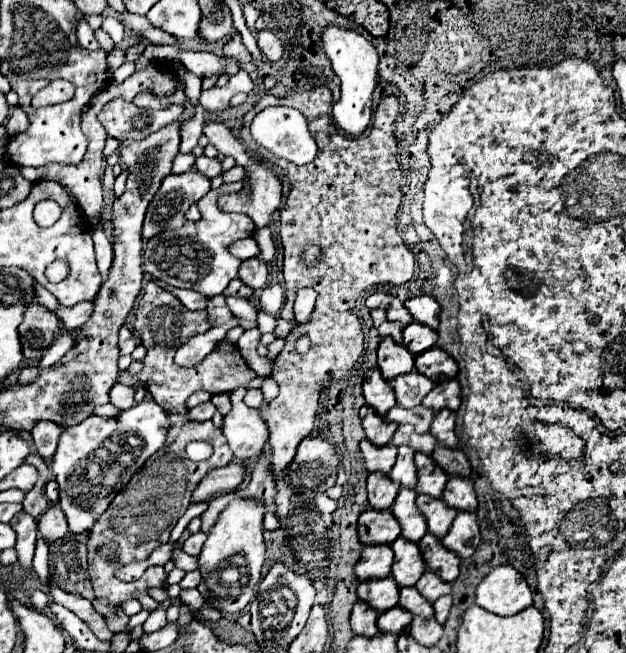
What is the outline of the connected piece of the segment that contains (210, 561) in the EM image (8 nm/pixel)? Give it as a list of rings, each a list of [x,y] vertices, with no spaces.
[[[234,500],[220,514],[218,522],[208,534],[208,540],[204,542],[204,548],[198,556],[198,570],[202,574],[198,590],[202,598],[206,598],[206,604],[216,608],[218,612],[238,614],[246,608],[248,602],[252,602],[258,590],[260,570],[264,564],[264,514],[266,508],[258,500]]]

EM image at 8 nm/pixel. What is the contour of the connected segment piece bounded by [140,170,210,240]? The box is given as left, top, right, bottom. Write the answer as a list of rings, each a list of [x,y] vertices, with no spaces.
[[[192,170],[188,174],[170,174],[164,178],[156,198],[150,202],[144,224],[142,224],[142,238],[154,238],[164,230],[174,230],[184,226],[188,208],[196,204],[206,192],[210,190],[210,180],[200,172]]]

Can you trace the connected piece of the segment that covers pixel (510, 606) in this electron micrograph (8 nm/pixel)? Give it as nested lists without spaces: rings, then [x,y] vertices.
[[[510,564],[494,566],[476,588],[476,604],[498,616],[512,616],[532,606],[532,592]]]

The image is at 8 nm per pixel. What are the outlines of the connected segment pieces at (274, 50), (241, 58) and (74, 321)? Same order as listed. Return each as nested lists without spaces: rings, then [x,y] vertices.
[[[260,30],[256,32],[256,40],[258,40],[258,48],[260,52],[268,58],[268,60],[278,60],[282,56],[282,44],[276,38],[276,34],[268,32],[268,30]]]
[[[234,34],[226,44],[224,44],[224,56],[232,56],[232,58],[236,58],[240,64],[246,64],[246,62],[250,62],[252,60],[252,56],[250,56],[250,52],[246,50],[246,46],[242,44],[242,38],[240,38],[240,34]]]
[[[78,302],[78,304],[72,306],[72,308],[58,306],[56,316],[60,318],[60,322],[62,322],[68,330],[72,330],[72,328],[84,326],[84,322],[92,316],[92,310],[94,310],[94,304],[92,304],[92,302]]]

